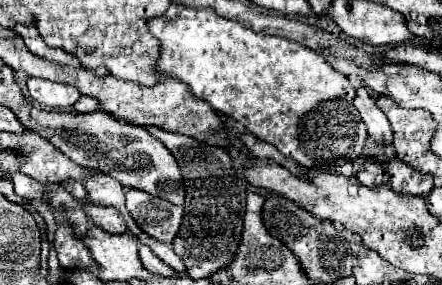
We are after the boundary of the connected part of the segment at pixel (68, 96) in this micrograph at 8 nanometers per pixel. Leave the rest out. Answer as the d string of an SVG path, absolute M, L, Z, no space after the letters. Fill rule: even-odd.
M30 78L28 90L36 102L48 108L70 108L80 98L76 88L42 78Z

